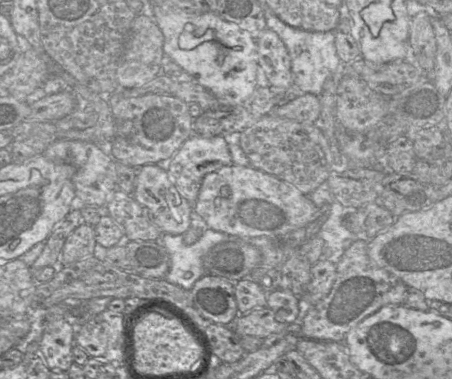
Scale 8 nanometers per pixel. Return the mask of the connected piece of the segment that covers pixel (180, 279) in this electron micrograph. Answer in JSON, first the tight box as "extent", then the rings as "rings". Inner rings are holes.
{"extent":[156,228,237,291],"rings":[[[209,228],[192,245],[186,245],[182,235],[162,234],[156,242],[168,251],[171,261],[165,280],[190,291],[195,282],[206,274],[203,265],[205,255],[217,244],[232,239],[237,238]]]}

